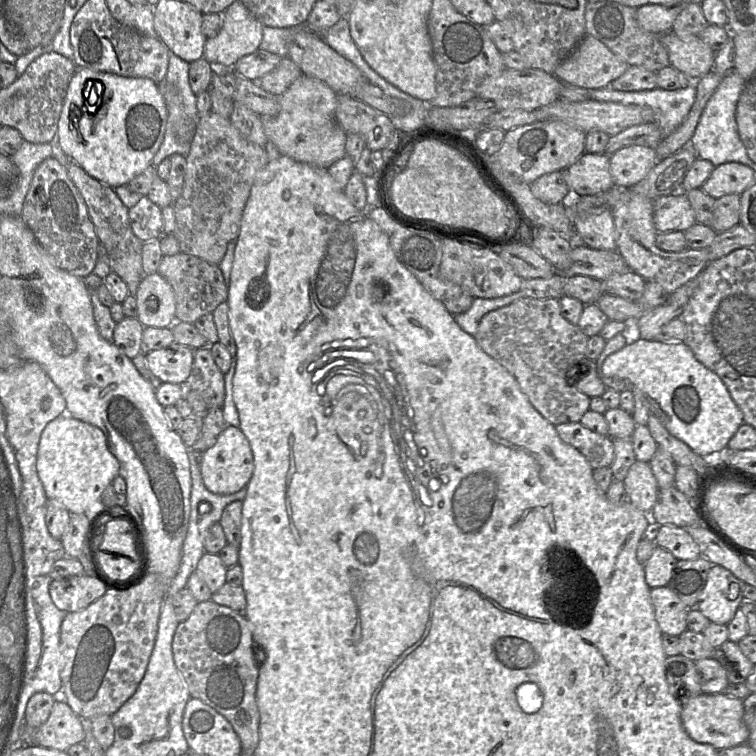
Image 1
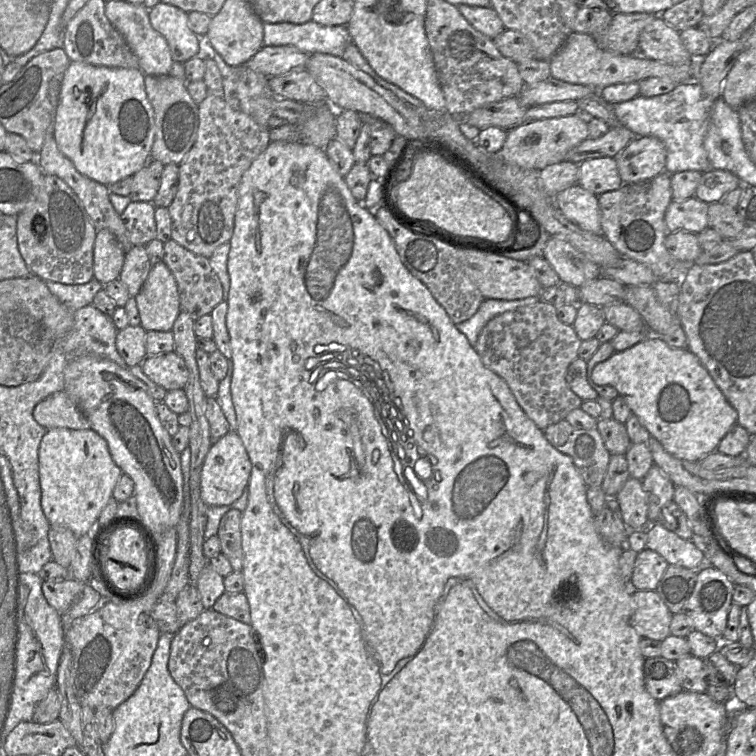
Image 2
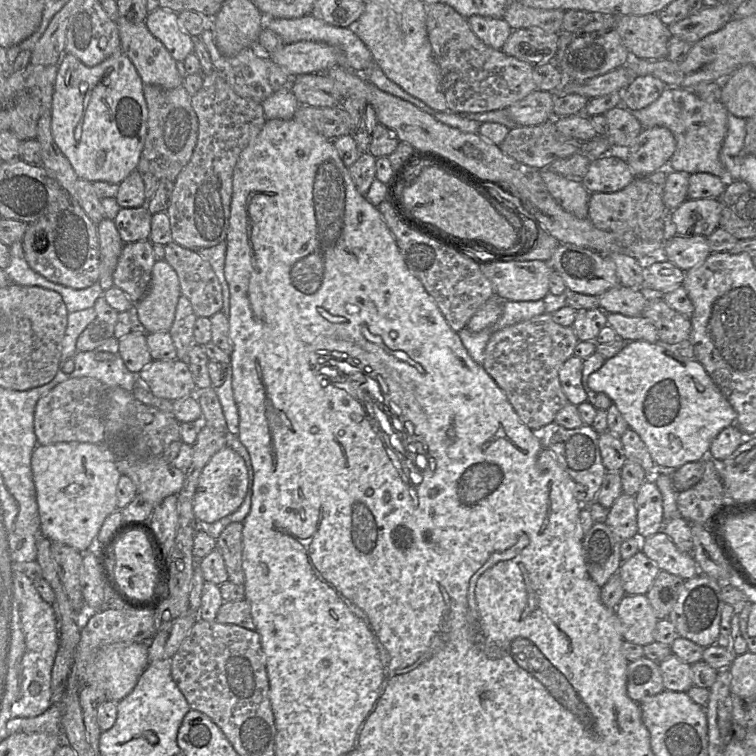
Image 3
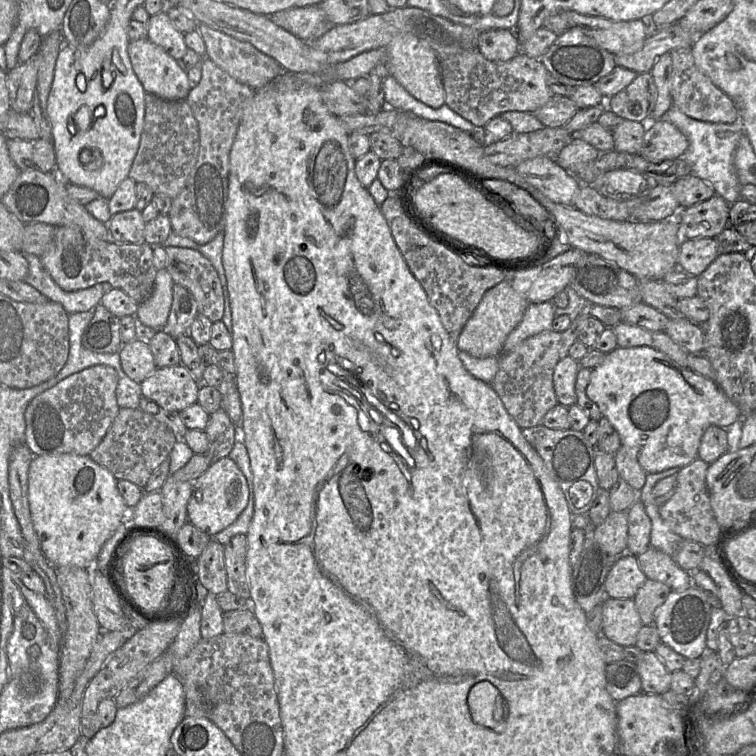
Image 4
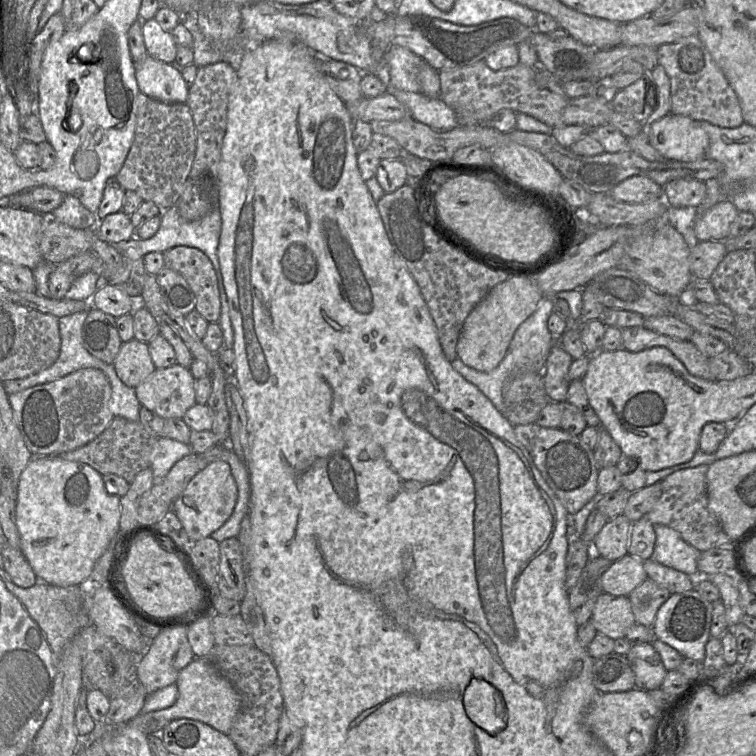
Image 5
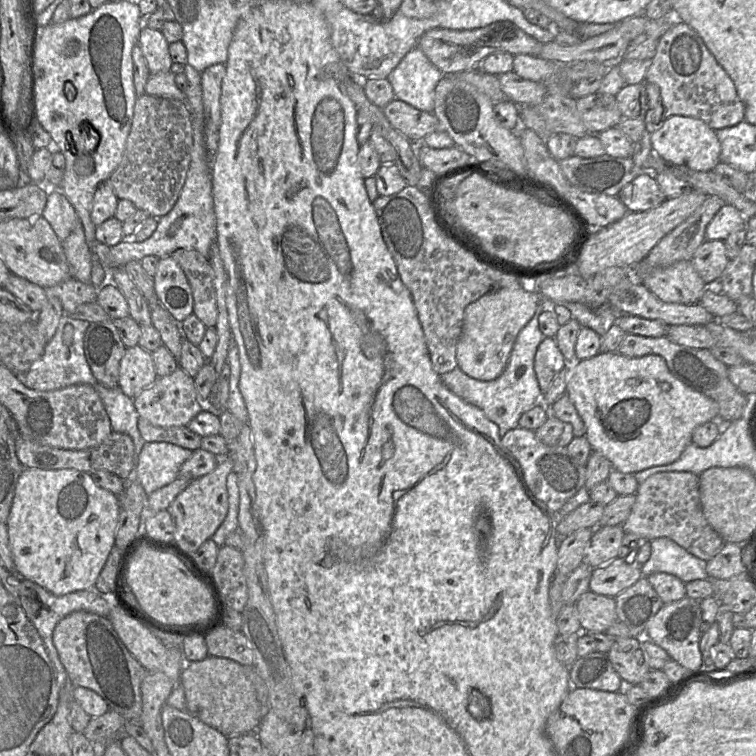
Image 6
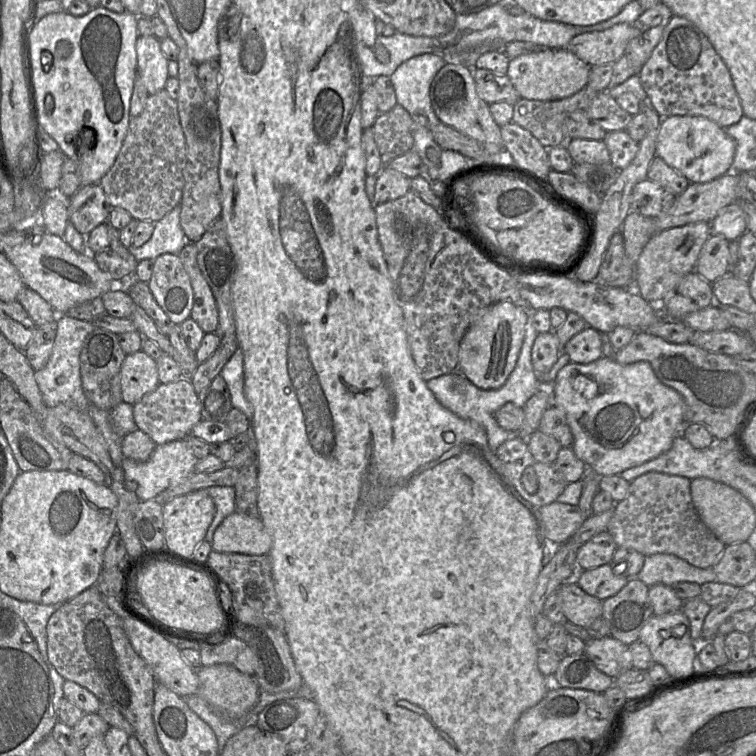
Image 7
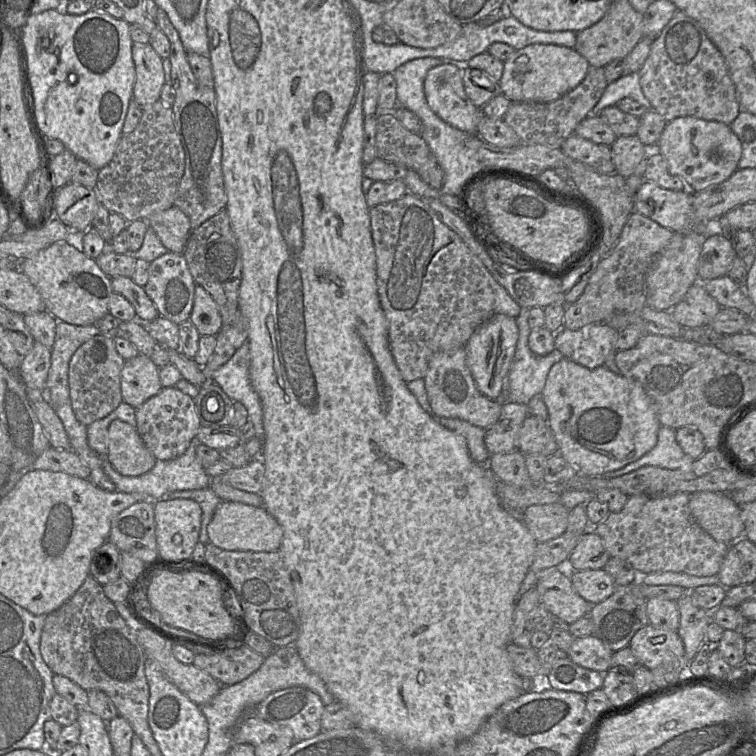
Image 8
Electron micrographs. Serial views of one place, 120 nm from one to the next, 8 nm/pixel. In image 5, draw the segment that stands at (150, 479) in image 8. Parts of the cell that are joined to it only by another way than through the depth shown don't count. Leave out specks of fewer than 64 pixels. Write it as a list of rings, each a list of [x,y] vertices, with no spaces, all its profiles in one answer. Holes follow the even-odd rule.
[[[158,438],[150,455],[150,468],[156,481],[162,481],[174,464],[193,452],[190,445],[170,438]]]

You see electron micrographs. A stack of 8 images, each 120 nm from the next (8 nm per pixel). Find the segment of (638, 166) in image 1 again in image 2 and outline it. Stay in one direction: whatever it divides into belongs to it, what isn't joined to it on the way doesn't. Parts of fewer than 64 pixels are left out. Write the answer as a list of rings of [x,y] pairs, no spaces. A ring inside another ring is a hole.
[[[635,136],[614,157],[623,184],[643,182],[665,171],[666,148],[654,136]]]

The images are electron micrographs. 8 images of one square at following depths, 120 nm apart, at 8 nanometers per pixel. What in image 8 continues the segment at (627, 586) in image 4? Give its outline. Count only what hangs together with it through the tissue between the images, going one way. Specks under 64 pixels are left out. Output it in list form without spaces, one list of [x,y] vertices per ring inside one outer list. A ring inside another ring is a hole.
[[[602,569],[572,571],[570,579],[574,590],[589,604],[598,604],[617,589],[612,576]]]

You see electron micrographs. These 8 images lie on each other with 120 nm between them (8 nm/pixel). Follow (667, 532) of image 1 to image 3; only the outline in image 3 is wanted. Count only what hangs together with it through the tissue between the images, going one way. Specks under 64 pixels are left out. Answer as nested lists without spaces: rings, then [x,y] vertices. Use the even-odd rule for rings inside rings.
[[[663,531],[641,539],[641,551],[653,560],[660,570],[679,576],[684,580],[698,575],[698,565],[692,554],[680,551]]]

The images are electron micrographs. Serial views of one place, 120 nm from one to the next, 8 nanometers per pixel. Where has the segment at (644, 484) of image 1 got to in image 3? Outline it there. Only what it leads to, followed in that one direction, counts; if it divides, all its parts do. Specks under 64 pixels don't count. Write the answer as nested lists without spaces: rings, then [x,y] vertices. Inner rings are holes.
[[[621,493],[609,509],[605,523],[622,541],[638,537],[635,496]]]

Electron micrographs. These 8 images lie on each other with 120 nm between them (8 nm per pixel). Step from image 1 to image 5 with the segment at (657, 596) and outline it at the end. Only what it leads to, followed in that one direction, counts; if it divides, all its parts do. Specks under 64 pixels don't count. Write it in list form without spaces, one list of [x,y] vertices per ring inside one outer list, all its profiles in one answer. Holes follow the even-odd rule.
[[[605,592],[597,598],[590,620],[597,632],[613,640],[624,638],[627,630],[635,624],[629,598]]]

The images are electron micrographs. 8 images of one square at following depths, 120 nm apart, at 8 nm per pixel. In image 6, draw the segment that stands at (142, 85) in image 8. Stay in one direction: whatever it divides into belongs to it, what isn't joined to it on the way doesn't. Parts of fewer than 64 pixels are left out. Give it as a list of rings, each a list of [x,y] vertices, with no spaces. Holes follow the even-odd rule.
[[[147,17],[140,18],[140,35],[138,44],[145,58],[150,74],[170,71],[172,60],[169,43],[160,30],[146,27]]]

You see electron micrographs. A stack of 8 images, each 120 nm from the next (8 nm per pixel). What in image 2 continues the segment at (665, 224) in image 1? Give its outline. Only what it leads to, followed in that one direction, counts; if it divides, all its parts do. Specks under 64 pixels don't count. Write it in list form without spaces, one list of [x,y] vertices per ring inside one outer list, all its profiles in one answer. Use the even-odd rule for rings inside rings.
[[[692,196],[683,201],[672,200],[664,216],[667,234],[679,230],[686,230],[695,234],[707,227],[708,204]]]

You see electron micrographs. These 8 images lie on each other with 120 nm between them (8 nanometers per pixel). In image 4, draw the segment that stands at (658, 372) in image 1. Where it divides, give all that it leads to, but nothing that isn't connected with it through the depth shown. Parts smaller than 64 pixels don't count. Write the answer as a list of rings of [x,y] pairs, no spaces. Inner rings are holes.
[[[618,346],[607,353],[603,361],[592,369],[586,393],[617,430],[622,445],[635,451],[638,462],[647,473],[689,465],[698,458],[701,438],[709,426],[728,427],[742,419],[740,409],[715,381],[679,365],[649,346]]]

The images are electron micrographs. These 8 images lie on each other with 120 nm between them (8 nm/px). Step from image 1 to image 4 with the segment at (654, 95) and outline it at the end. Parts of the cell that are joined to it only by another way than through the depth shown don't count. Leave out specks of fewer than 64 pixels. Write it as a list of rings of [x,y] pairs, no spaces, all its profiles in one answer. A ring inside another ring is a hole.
[[[671,106],[662,119],[676,126],[688,139],[688,148],[680,158],[690,166],[690,175],[699,177],[711,185],[715,194],[724,198],[730,205],[739,200],[742,185],[734,165],[734,152],[744,134],[741,123],[739,121],[711,123],[697,120],[685,115],[674,106]]]

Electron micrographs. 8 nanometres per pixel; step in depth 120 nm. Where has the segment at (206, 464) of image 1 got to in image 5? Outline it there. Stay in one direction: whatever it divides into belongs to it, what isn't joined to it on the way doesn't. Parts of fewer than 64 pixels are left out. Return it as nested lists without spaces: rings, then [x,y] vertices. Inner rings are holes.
[[[223,460],[208,464],[188,483],[185,490],[172,504],[182,526],[193,542],[197,542],[218,530],[232,515],[238,497],[237,484],[230,465]]]

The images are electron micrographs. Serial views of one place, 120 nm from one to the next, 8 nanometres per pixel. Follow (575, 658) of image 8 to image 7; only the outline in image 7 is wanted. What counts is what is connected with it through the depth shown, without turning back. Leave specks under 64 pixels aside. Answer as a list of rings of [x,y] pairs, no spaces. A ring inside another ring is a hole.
[[[612,638],[589,639],[585,642],[584,654],[593,662],[598,670],[616,679],[630,665],[628,646]]]

